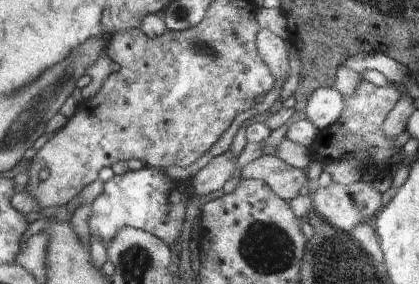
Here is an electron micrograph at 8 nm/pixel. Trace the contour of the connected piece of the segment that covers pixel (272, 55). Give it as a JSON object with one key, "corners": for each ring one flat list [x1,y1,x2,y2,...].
{"corners":[[262,29,256,39,256,46,260,49,260,55,272,68,273,74,277,76,277,84,281,84,290,74,286,44,286,40,266,29]]}

